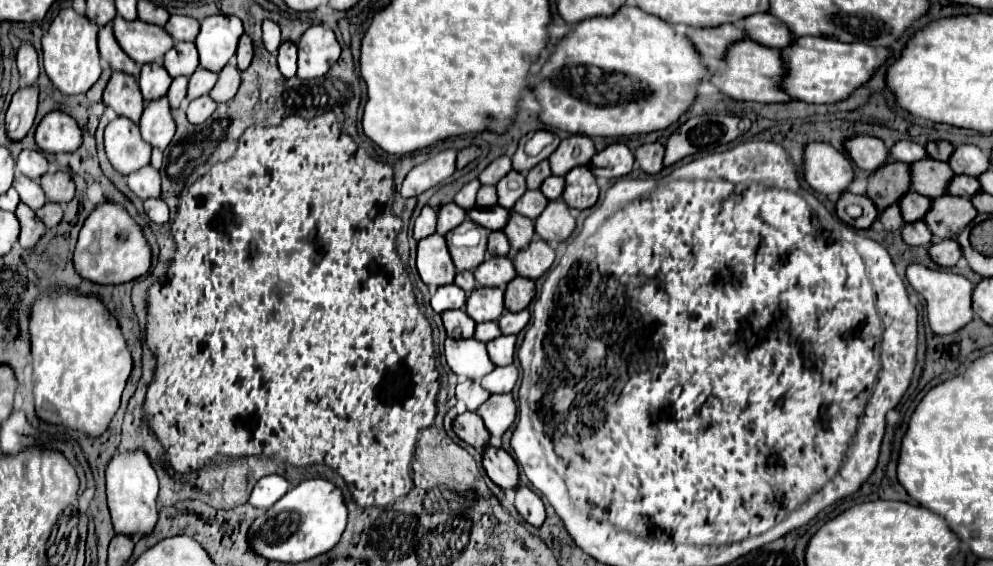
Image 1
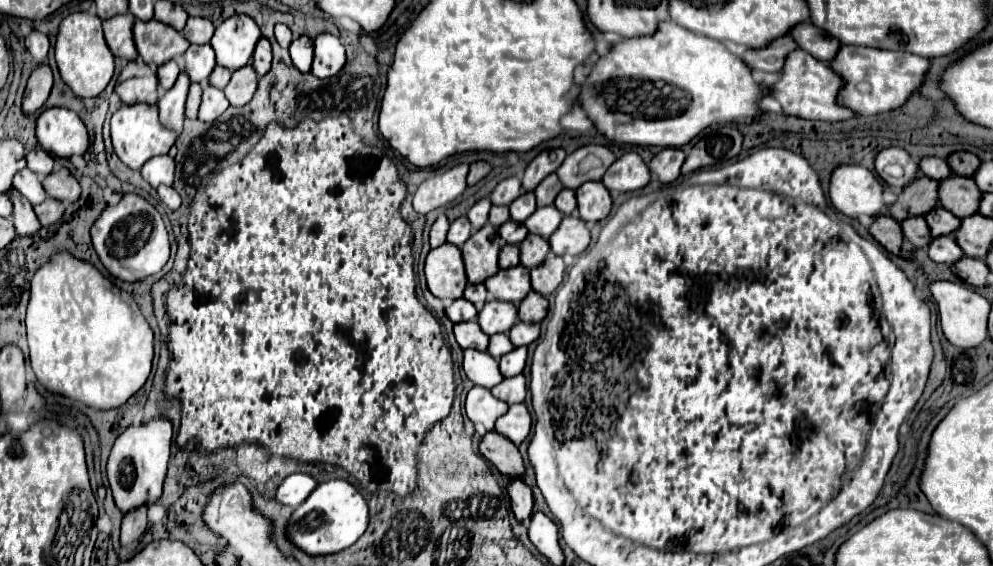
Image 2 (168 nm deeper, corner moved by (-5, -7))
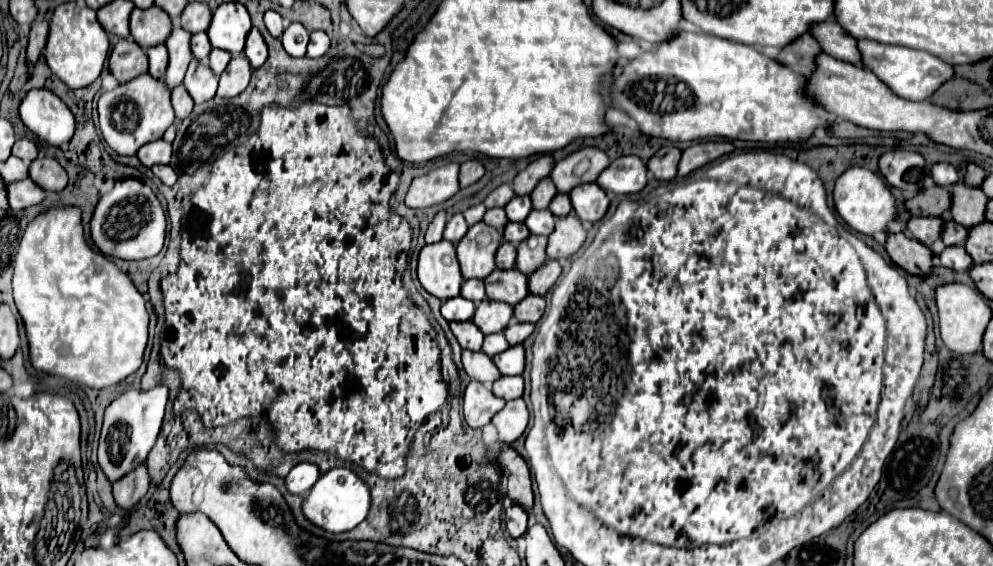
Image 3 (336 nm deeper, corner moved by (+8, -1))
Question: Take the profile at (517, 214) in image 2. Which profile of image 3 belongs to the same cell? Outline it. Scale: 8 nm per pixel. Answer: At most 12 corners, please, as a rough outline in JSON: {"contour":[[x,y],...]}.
{"contour":[[516,196],[504,212],[512,222],[522,222],[532,210],[530,196]]}

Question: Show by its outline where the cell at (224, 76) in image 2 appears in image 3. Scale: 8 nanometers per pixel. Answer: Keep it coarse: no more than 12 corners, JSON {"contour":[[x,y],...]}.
{"contour":[[212,50],[208,66],[214,74],[222,74],[232,54]]}

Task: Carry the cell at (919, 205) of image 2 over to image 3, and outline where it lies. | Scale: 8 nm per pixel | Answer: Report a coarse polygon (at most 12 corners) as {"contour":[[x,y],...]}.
{"contour":[[924,188],[904,206],[912,216],[942,216],[950,192]]}

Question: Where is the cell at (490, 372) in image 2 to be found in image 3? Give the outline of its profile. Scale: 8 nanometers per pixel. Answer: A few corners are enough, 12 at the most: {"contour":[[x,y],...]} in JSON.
{"contour":[[462,350],[470,378],[490,386],[500,372],[484,352]]}

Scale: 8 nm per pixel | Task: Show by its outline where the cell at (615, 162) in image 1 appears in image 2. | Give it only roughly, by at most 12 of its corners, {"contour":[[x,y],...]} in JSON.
{"contour":[[639,154],[621,156],[603,176],[607,190],[635,192],[651,172]]}

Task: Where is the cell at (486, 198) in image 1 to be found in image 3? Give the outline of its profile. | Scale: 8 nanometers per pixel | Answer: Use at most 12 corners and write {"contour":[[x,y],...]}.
{"contour":[[502,208],[486,210],[484,222],[502,230],[508,222]]}

